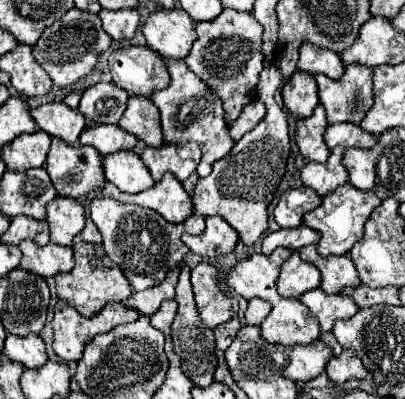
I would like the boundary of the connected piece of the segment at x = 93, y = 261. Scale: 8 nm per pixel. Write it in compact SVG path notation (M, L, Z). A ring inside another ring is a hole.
M74 243L74 267L72 267L72 271L60 273L54 279L56 279L58 297L62 301L68 301L84 317L96 315L104 305L112 303L112 301L124 303L124 299L128 299L128 295L132 293L132 287L126 281L120 267L108 259L102 245L92 245L92 243Z

